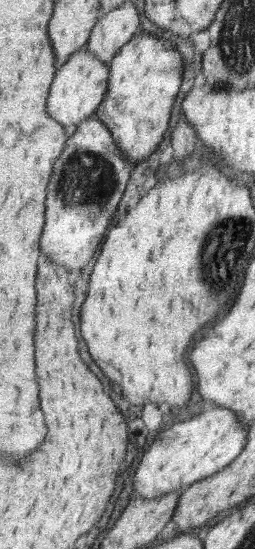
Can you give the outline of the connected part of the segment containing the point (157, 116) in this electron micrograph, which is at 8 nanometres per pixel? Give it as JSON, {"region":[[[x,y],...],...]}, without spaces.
{"region":[[[140,31],[114,56],[111,61],[109,91],[106,92],[105,100],[100,104],[96,115],[112,131],[114,141],[122,149],[122,153],[132,161],[144,162],[162,143],[170,127],[170,117],[176,103],[176,95],[180,93],[182,87],[182,79],[184,79],[184,57],[176,50],[176,45],[172,41],[164,41],[161,35],[156,37]]]}

